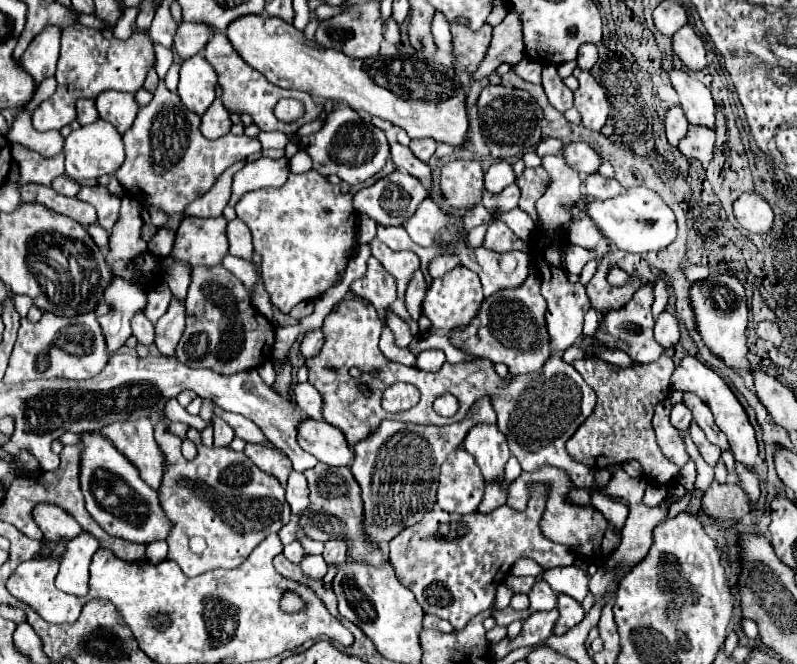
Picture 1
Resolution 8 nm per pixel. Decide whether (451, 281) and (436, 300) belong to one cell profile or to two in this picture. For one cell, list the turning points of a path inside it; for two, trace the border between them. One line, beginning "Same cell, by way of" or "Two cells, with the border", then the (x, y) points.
Same cell, by way of (445, 301)

